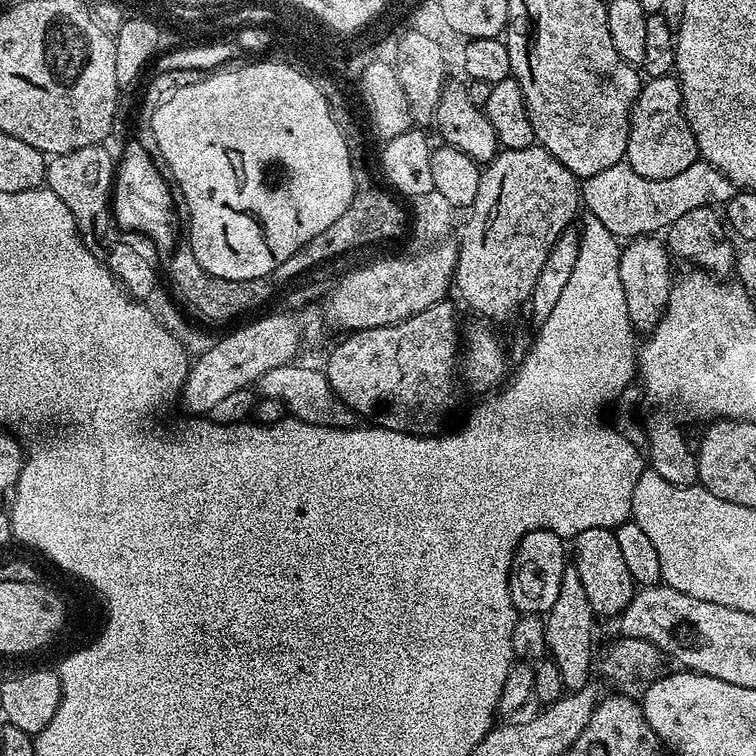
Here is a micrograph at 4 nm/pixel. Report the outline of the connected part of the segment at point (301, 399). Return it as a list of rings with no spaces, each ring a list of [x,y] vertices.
[[[293,362],[286,366],[274,366],[274,370],[266,370],[262,378],[258,378],[254,388],[263,399],[277,400],[284,404],[285,413],[293,420],[301,420],[314,426],[330,426],[331,428],[354,428],[358,424],[357,413],[350,411],[347,406],[334,394],[334,390],[328,382],[328,376],[319,367],[307,368],[301,362]]]

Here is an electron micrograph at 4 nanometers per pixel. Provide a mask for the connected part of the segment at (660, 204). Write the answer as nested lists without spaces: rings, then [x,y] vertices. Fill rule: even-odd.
[[[621,162],[610,166],[610,170],[583,177],[580,199],[587,215],[598,218],[610,234],[617,238],[635,238],[663,233],[689,210],[722,206],[737,190],[726,176],[703,162],[686,166],[686,170],[682,170],[682,174],[674,174],[674,178],[661,180],[642,178],[642,174],[634,174],[627,162]]]

